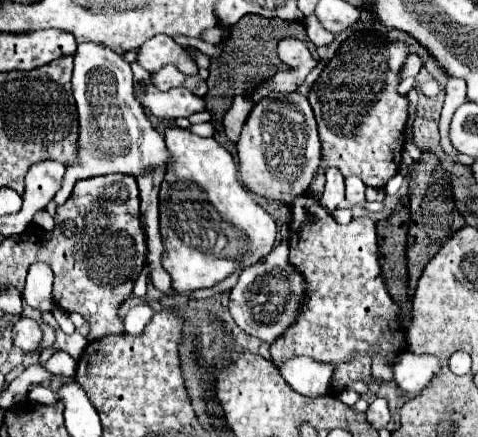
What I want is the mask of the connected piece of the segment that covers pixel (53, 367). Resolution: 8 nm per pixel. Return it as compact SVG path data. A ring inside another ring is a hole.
M57 351L55 356L51 356L45 364L39 364L41 368L45 368L51 374L65 374L65 376L75 376L77 369L77 360L71 358L64 351Z

